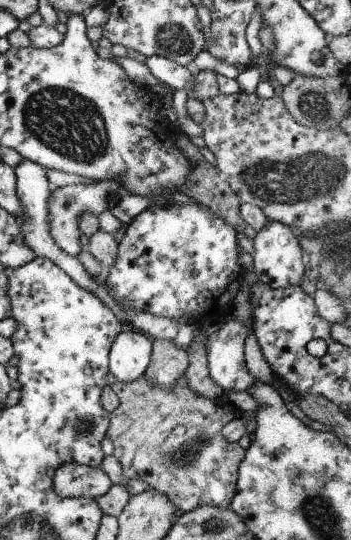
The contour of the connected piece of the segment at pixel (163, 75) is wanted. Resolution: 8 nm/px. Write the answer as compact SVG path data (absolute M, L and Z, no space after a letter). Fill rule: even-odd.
M160 55L146 57L144 64L159 84L174 91L185 89L188 95L192 93L194 78L191 77L186 66L177 65L174 61Z

